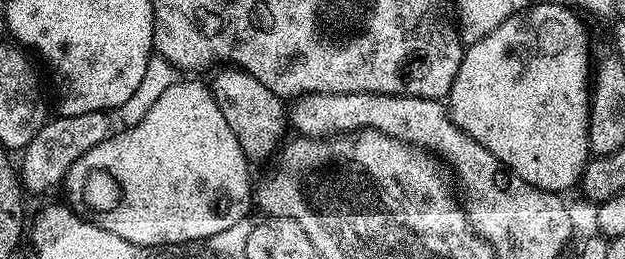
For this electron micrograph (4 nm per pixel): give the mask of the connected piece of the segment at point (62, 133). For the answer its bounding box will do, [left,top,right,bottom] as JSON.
[17,111,110,193]

